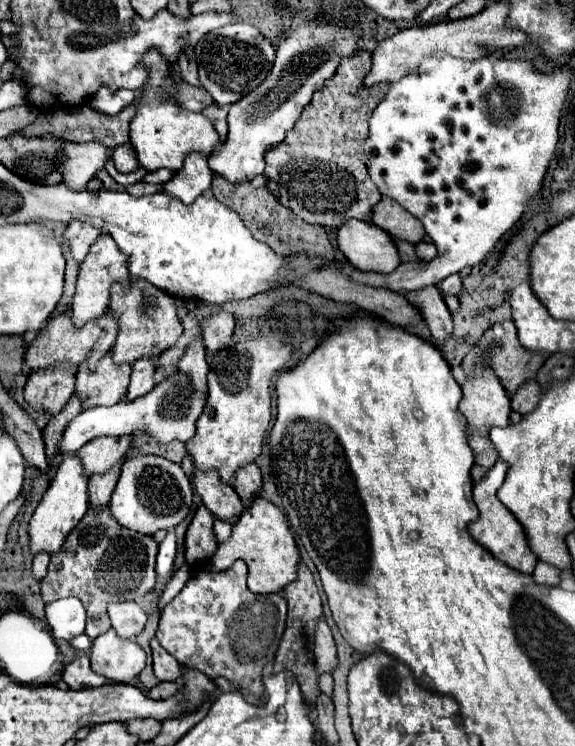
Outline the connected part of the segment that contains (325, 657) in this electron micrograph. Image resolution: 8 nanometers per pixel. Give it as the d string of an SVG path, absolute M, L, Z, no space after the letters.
M321 618L317 620L317 626L315 626L315 664L317 664L317 672L323 674L323 672L331 672L335 666L337 666L337 650L335 650L335 642L333 642L333 636L331 636L331 630L327 626L327 622Z

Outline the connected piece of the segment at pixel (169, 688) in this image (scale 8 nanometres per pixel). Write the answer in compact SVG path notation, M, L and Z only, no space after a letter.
M159 682L151 690L147 690L147 696L153 698L153 700L165 700L165 698L175 696L177 692L179 692L179 684L177 682Z

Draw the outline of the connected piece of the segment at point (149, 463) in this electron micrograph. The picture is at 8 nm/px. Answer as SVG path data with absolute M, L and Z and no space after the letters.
M135 456L123 464L109 506L121 526L141 534L155 534L161 528L175 528L187 518L193 506L193 490L179 464L161 456Z

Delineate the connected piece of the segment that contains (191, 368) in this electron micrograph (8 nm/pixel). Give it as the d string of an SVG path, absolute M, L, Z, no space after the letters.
M193 340L185 352L185 356L179 360L179 372L191 378L193 386L199 392L207 392L207 362L205 362L205 346L203 340Z

